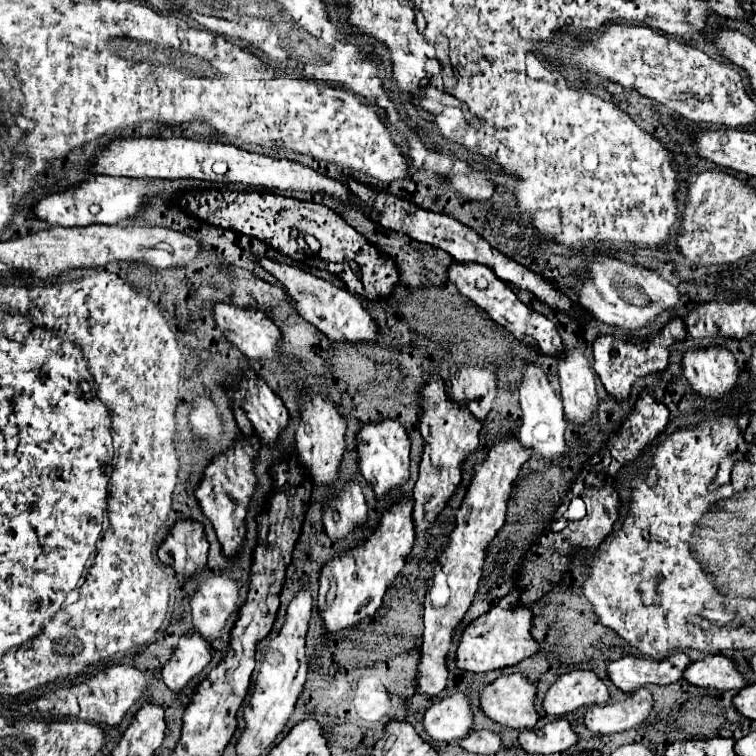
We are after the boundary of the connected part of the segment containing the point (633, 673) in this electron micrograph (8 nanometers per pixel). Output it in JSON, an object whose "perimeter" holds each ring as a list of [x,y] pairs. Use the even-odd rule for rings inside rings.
{"perimeter":[[[675,653],[667,659],[645,659],[645,657],[621,657],[607,667],[609,679],[625,693],[655,683],[669,685],[683,677],[683,671],[689,667],[691,659],[685,653]]]}

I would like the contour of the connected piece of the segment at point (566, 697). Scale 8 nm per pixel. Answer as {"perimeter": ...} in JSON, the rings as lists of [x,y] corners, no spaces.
{"perimeter":[[[575,669],[561,675],[547,691],[543,707],[549,715],[563,717],[579,707],[601,705],[609,701],[609,689],[593,671]]]}

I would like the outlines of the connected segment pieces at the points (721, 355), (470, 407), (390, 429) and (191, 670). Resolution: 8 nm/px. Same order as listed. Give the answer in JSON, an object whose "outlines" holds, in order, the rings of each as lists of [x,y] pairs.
{"outlines":[[[[725,347],[685,353],[683,375],[691,383],[693,391],[705,401],[733,393],[739,383],[739,367],[733,353]]],[[[481,367],[451,369],[453,401],[465,407],[479,423],[485,423],[495,397],[495,379],[497,375],[493,371]]],[[[393,419],[369,423],[359,431],[359,435],[357,435],[359,467],[377,499],[387,497],[391,493],[391,489],[401,487],[409,481],[409,445],[411,443],[405,433],[405,427]]],[[[197,633],[185,635],[169,663],[163,667],[163,681],[173,693],[181,693],[187,683],[211,663],[211,651]]]]}

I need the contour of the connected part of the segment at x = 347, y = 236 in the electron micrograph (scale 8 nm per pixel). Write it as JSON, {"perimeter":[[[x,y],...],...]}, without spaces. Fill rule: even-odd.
{"perimeter":[[[207,189],[207,191],[191,191],[191,193],[185,193],[181,197],[181,205],[185,209],[193,209],[195,215],[211,225],[219,225],[223,229],[231,229],[231,231],[237,231],[237,233],[245,233],[249,237],[255,237],[259,241],[265,241],[265,245],[273,247],[275,251],[291,257],[293,261],[303,261],[303,263],[311,263],[313,267],[317,269],[325,269],[329,271],[331,275],[339,277],[345,287],[359,295],[361,299],[367,299],[367,301],[381,301],[381,299],[387,299],[391,297],[391,293],[395,291],[395,287],[401,285],[401,279],[399,279],[399,269],[395,265],[395,261],[381,253],[373,243],[369,243],[363,235],[359,235],[351,225],[347,225],[345,219],[341,219],[341,215],[337,215],[333,209],[325,207],[325,205],[317,205],[317,203],[309,203],[309,201],[299,201],[299,199],[293,199],[293,197],[281,197],[281,195],[273,195],[273,193],[257,193],[257,191],[249,191],[249,193],[237,193],[237,191],[227,191],[227,189]],[[305,235],[313,235],[317,241],[319,241],[319,251],[311,251],[307,241],[305,241]]]}

